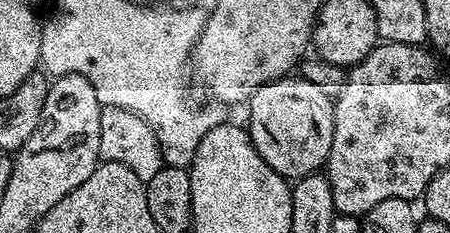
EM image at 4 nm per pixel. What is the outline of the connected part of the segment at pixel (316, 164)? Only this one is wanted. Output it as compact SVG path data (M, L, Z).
M301 77L275 79L262 85L246 100L246 130L254 149L289 181L317 174L327 164L330 145L334 141L334 99L322 93L317 85Z

